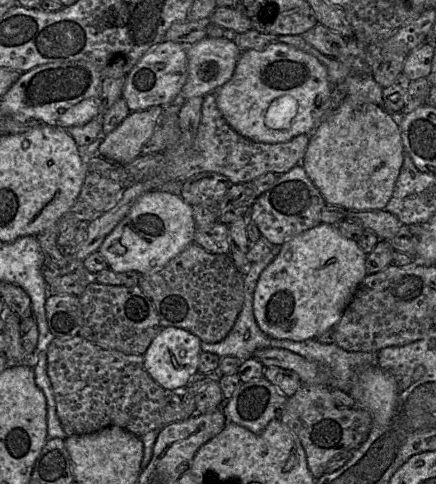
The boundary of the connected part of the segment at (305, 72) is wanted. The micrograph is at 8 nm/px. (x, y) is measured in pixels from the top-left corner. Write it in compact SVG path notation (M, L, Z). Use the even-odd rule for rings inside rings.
M273 42L262 49L250 49L242 51L238 58L231 79L213 93L215 93L216 96L216 103L218 109L222 113L225 121L233 130L235 130L237 133L251 141L260 142L264 144L275 144L288 142L292 138L300 134L313 133L315 129L315 123L318 119L318 111L321 108L321 106L328 100L331 91L332 85L328 78L327 69L316 57L302 50L299 50L291 45Z

